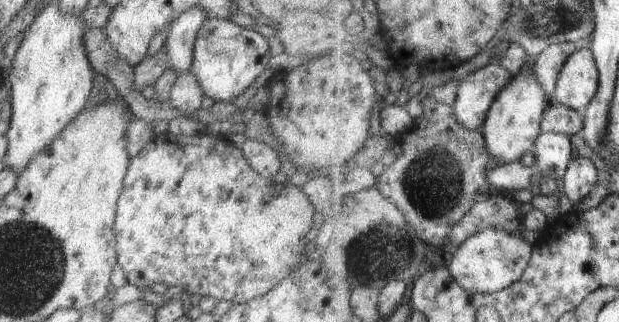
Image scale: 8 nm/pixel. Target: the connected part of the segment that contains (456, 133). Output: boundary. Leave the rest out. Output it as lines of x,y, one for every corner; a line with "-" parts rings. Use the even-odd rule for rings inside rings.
424,96
423,106
425,117
413,125
413,131
402,136
400,145
403,155
399,156
389,168
377,170
376,186
387,199
399,205
407,221
411,221
411,225
417,229
417,233
427,244
439,245
445,249
451,243
455,227
461,224
474,205
484,202
497,191
486,176
495,171
497,166
503,165
503,161
499,161
491,153
483,128
467,129
459,121
455,103
445,104
438,99
436,101
434,97

